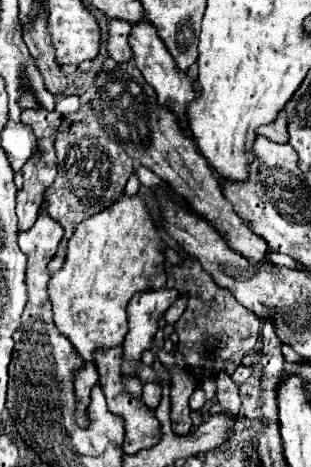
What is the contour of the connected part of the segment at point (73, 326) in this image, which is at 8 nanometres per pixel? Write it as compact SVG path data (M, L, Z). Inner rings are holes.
M122 194L118 200L114 200L106 210L100 210L98 214L90 216L88 220L82 220L72 238L68 240L68 254L62 264L62 268L50 278L48 294L54 306L54 324L56 328L74 344L76 352L82 356L86 366L76 374L74 390L78 394L78 424L86 426L86 402L90 402L90 388L98 382L98 370L92 352L96 348L110 348L122 344L126 332L128 332L128 316L126 306L130 298L140 290L150 288L162 288L166 284L166 244L158 236L158 228L150 216L150 210L144 202L144 196L126 196Z

